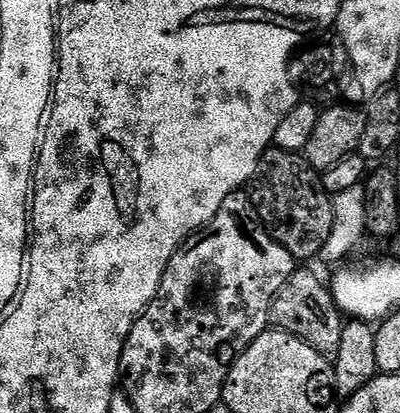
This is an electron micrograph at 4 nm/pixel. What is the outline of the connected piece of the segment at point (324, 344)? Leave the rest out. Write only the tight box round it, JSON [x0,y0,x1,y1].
[268,268,345,360]

